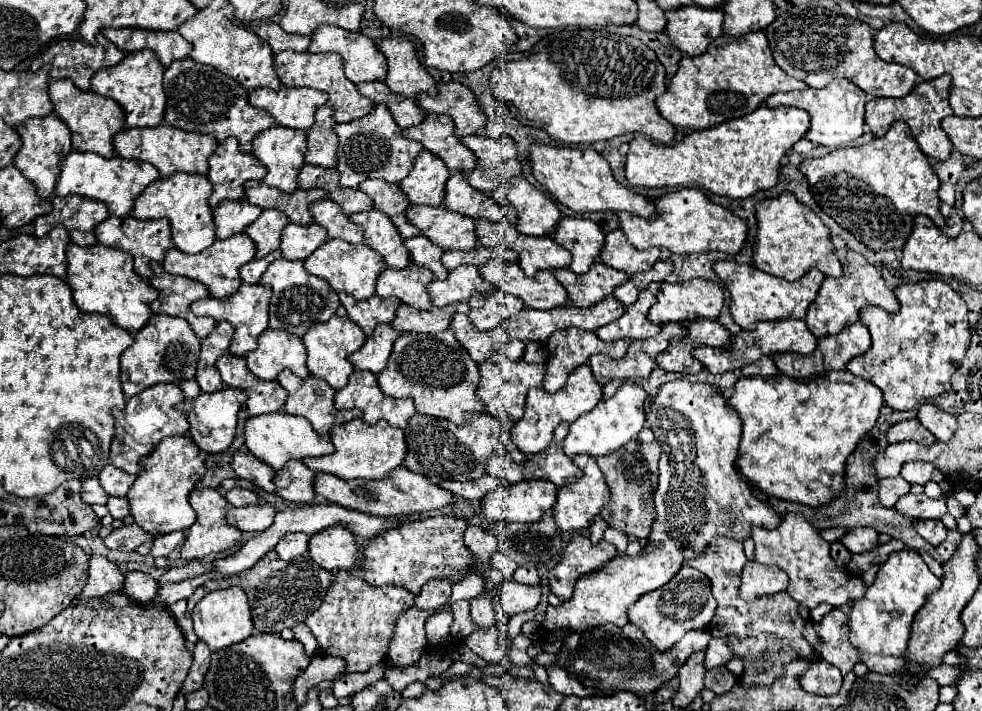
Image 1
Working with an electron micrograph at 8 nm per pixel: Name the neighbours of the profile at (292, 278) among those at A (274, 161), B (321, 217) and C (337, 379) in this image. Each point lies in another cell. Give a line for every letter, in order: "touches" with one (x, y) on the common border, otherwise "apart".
A: apart
B: apart
C: touches (318, 323)

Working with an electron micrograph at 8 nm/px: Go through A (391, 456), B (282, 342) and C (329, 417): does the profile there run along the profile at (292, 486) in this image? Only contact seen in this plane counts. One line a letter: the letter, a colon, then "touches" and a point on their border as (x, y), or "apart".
A: touches (308, 466)
B: apart
C: apart

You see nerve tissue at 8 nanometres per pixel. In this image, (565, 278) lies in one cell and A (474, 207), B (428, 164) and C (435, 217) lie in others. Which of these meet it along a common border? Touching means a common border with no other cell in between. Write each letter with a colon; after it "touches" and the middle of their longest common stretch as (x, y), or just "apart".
A: apart
B: apart
C: apart

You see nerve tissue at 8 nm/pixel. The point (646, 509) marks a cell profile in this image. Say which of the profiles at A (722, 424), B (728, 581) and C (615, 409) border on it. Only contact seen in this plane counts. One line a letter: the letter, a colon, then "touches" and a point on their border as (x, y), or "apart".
A: touches (657, 475)
B: apart
C: touches (621, 445)

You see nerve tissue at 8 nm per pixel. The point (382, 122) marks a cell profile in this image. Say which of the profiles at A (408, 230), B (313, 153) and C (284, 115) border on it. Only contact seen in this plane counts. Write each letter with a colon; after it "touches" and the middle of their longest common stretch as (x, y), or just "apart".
A: touches (378, 179)
B: touches (338, 144)
C: apart

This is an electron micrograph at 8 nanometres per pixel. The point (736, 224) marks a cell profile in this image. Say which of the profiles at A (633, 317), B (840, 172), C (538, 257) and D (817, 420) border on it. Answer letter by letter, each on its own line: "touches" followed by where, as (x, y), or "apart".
A: apart
B: apart
C: apart
D: apart

